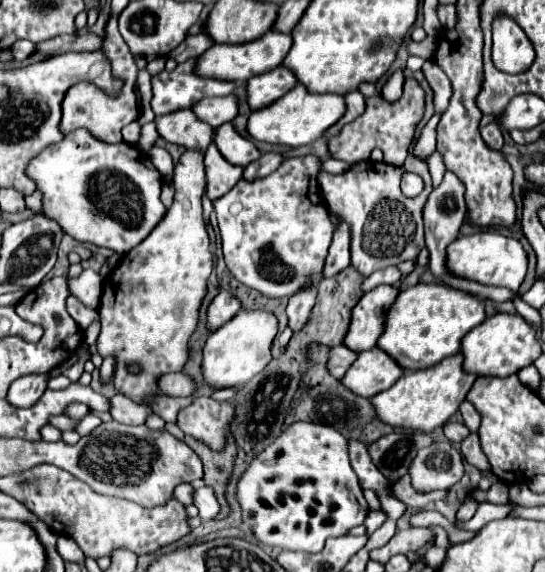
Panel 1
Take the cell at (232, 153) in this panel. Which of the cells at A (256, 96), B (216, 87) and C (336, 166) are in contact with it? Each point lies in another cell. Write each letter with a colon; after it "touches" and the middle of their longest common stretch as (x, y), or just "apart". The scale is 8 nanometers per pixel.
A: apart
B: apart
C: apart

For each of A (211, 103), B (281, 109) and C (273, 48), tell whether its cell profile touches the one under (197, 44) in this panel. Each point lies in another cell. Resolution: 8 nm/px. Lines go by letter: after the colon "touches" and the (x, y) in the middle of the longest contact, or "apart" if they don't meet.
A: apart
B: apart
C: touches (206, 50)

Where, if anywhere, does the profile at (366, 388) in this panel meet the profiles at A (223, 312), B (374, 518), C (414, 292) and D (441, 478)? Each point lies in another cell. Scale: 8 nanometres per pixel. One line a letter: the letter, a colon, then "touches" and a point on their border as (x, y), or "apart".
A: apart
B: apart
C: touches (391, 356)
D: apart

